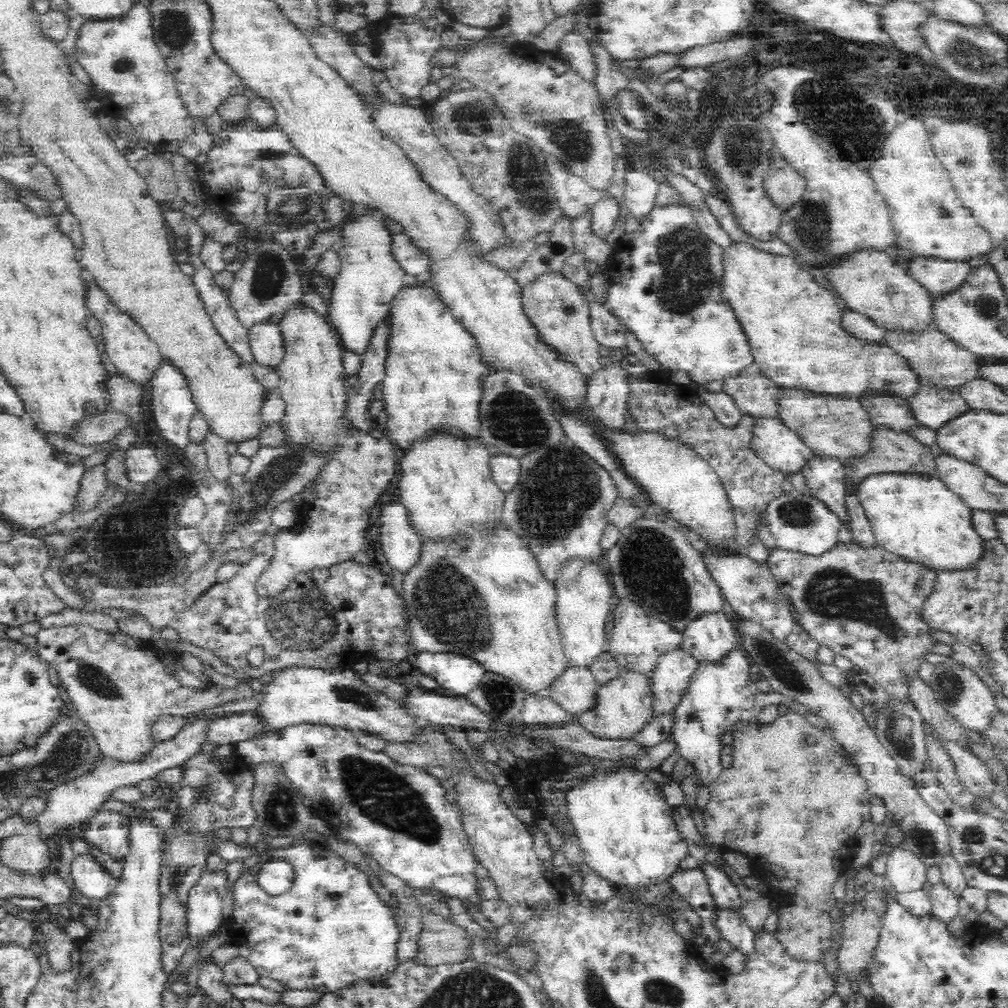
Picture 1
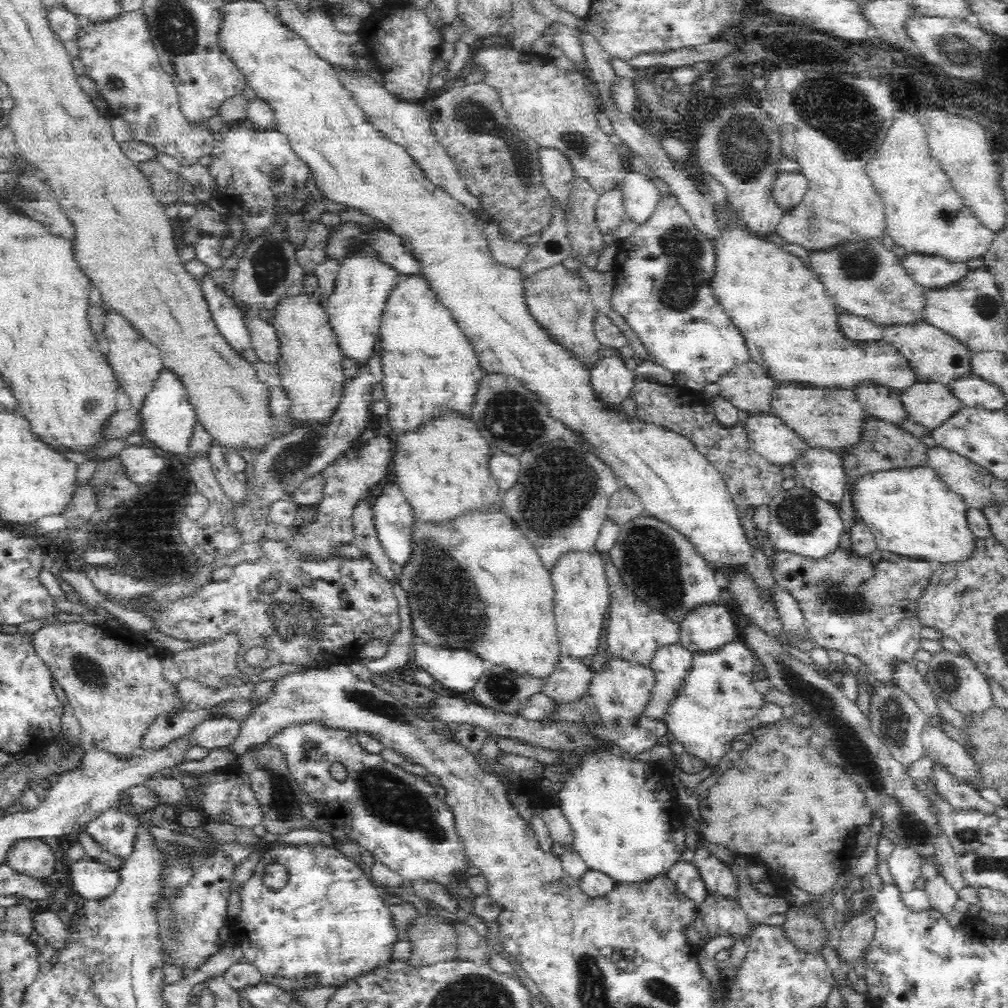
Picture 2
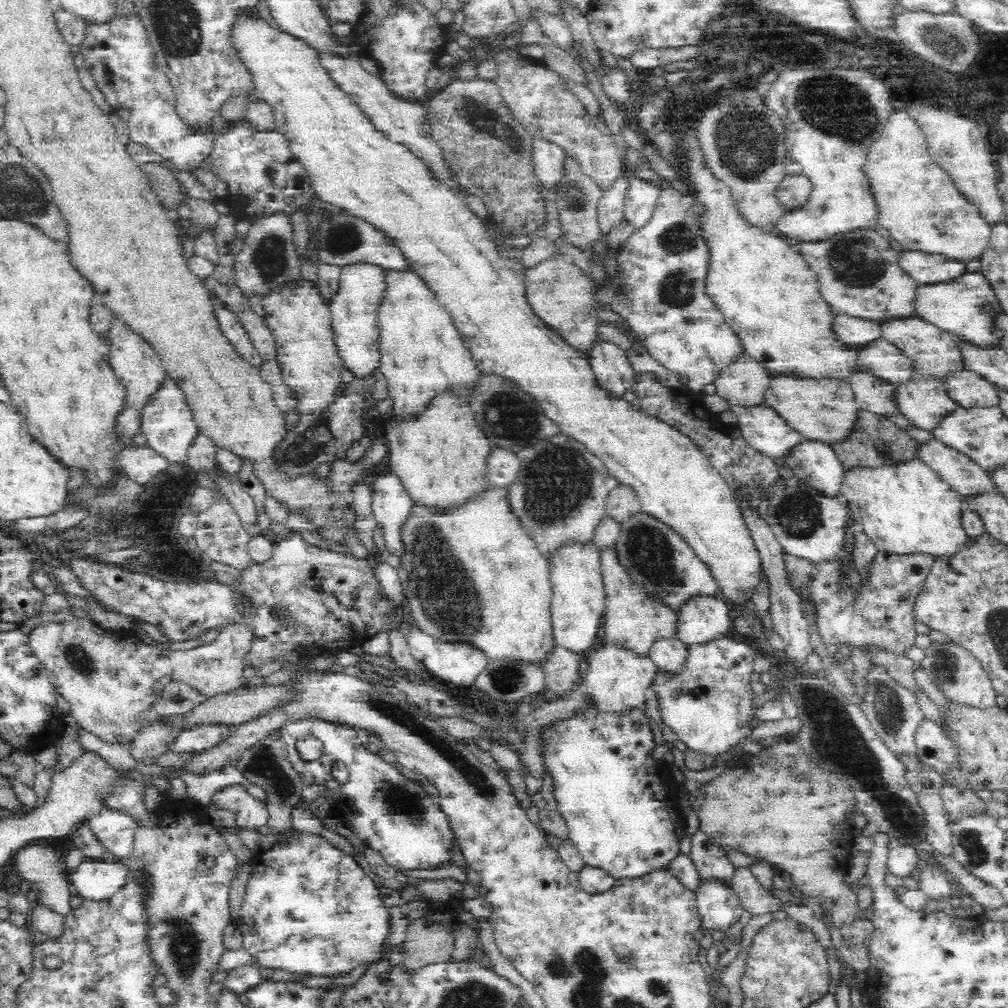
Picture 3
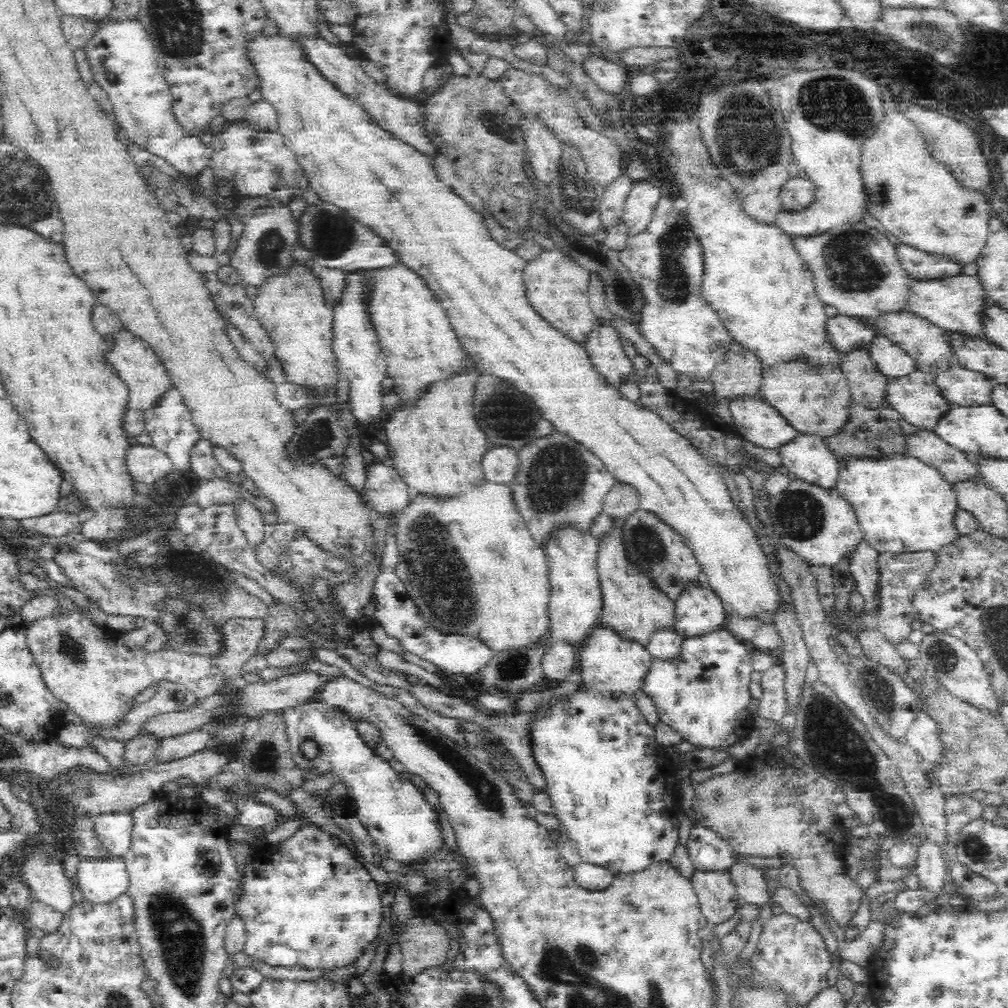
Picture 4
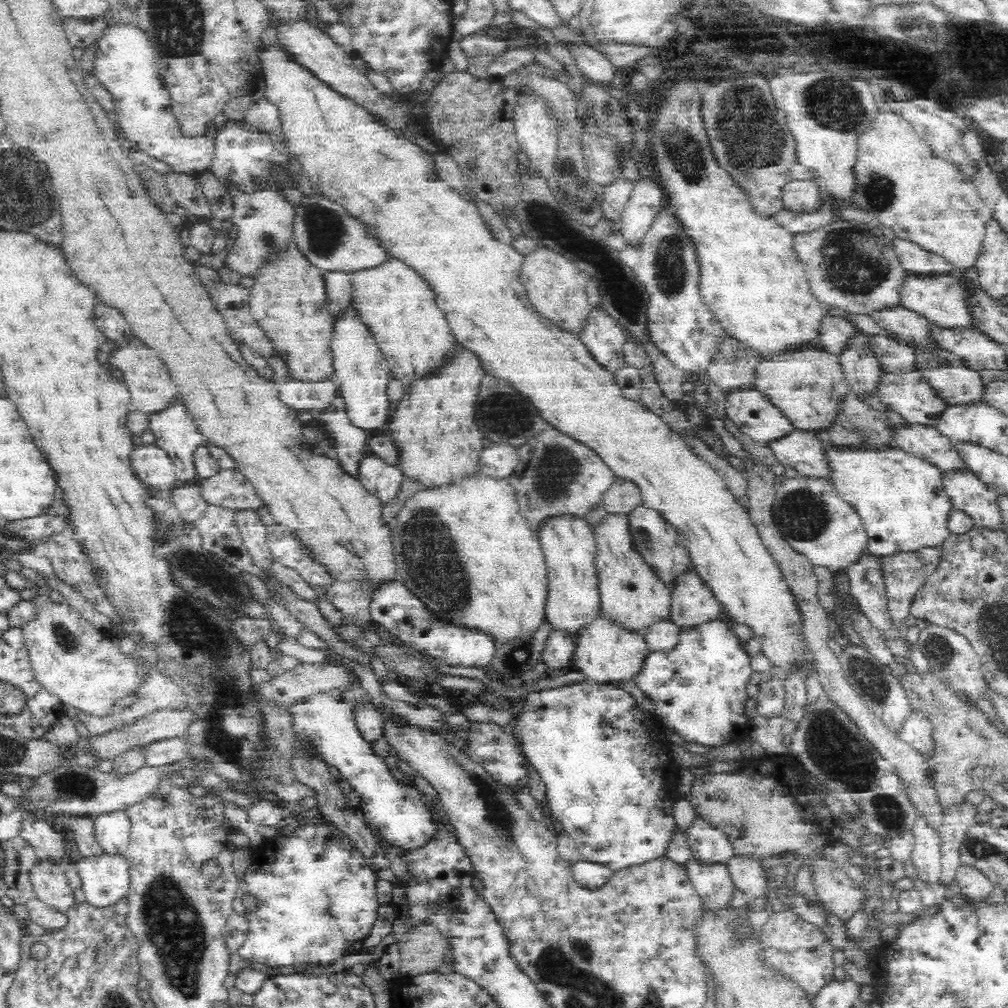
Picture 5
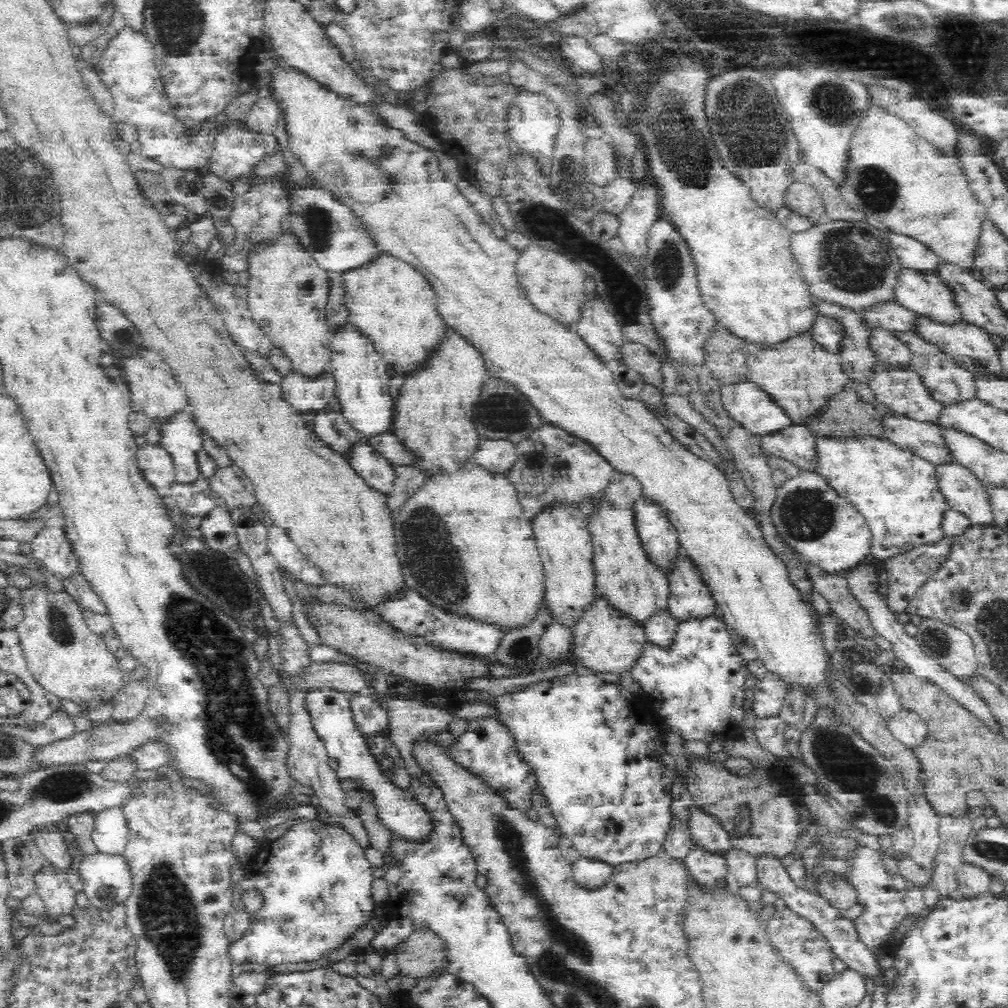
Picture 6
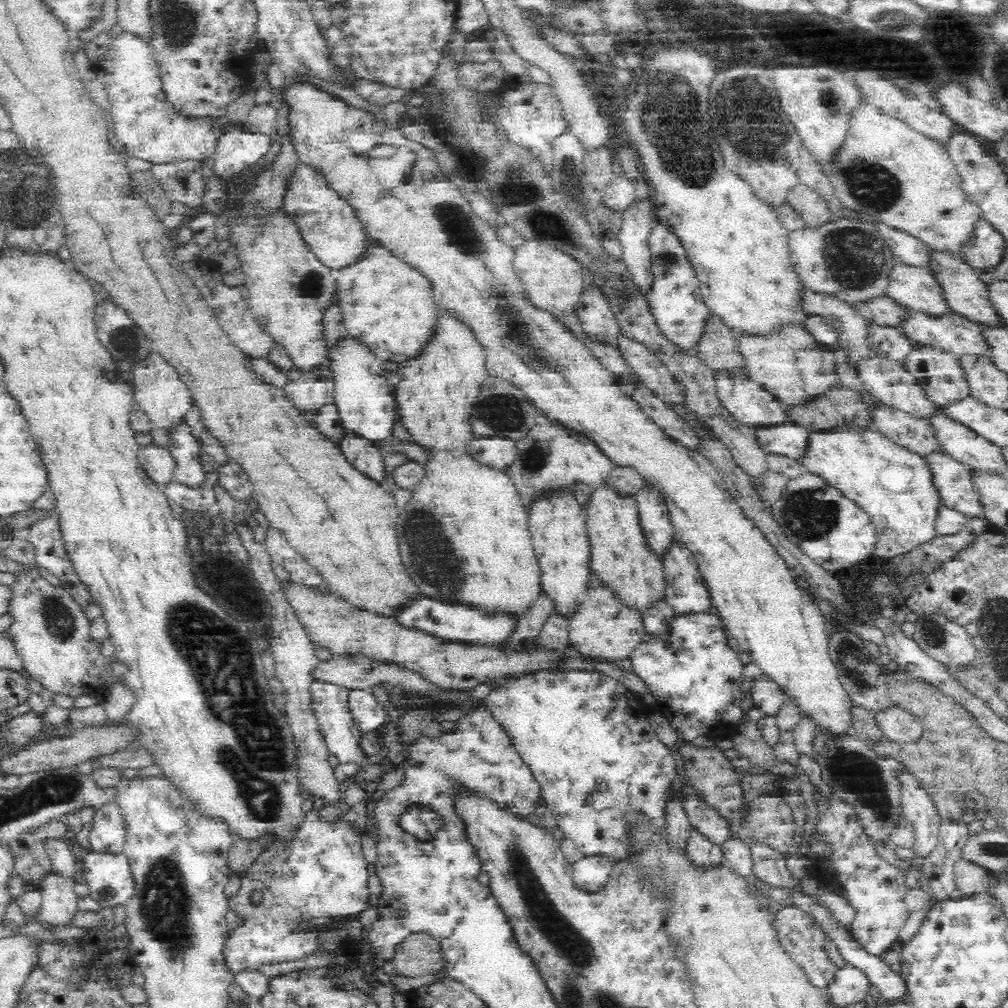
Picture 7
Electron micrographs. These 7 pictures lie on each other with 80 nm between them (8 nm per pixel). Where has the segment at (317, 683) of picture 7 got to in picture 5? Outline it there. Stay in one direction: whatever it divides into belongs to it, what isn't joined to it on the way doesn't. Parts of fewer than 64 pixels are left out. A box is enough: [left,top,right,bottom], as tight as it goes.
[290,693,436,853]

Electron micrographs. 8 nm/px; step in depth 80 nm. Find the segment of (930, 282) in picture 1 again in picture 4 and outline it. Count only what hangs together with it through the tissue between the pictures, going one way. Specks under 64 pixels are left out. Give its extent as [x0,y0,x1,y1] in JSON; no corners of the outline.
[895,242,963,279]

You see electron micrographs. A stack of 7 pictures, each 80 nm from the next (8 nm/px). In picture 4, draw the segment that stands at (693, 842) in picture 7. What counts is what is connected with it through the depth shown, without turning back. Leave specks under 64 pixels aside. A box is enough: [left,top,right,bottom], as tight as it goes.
[691,870,740,925]

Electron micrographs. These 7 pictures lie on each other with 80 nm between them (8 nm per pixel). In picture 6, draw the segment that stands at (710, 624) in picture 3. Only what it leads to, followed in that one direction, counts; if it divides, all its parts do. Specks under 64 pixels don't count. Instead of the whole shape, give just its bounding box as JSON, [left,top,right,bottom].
[667,550,717,621]

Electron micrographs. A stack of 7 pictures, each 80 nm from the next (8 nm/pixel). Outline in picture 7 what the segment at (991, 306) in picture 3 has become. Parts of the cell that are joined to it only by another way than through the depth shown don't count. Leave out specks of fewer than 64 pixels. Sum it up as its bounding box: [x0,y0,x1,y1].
[885,261,950,316]

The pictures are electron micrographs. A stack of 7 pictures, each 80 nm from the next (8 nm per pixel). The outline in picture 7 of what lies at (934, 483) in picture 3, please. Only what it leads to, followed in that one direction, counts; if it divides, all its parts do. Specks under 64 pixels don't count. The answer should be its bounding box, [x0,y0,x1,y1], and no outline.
[798,426,941,560]

